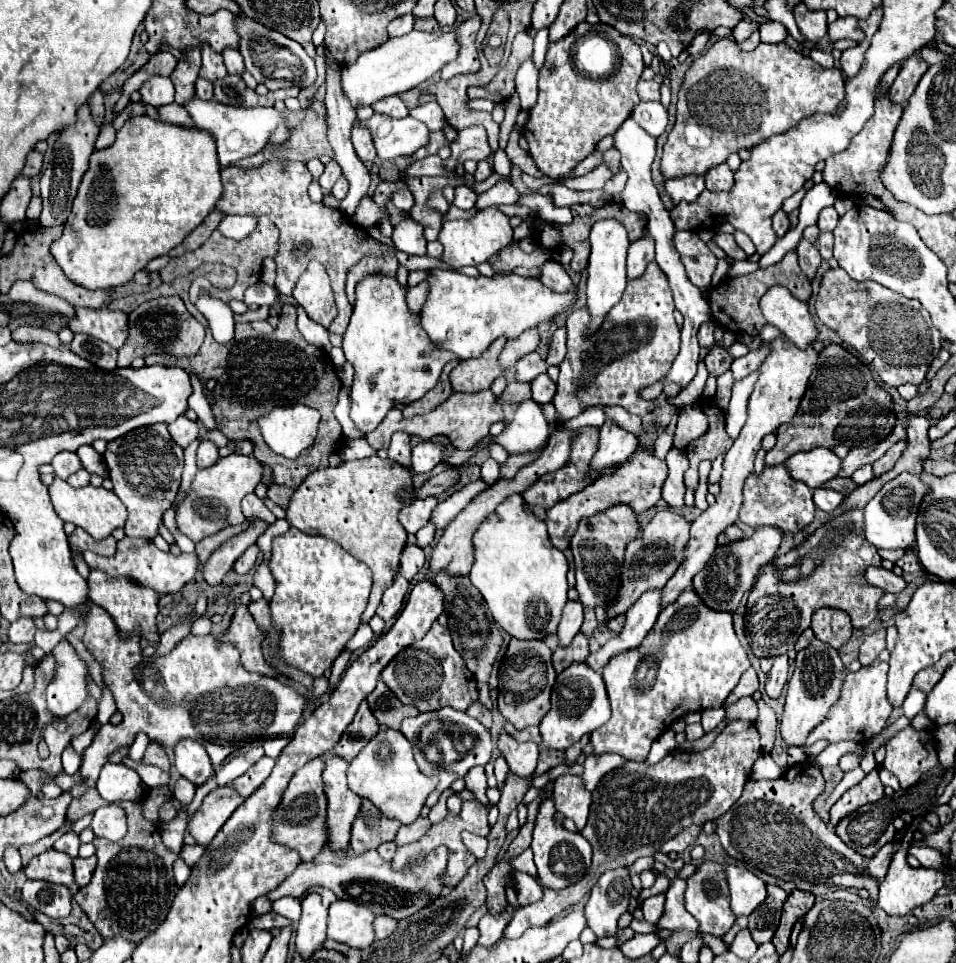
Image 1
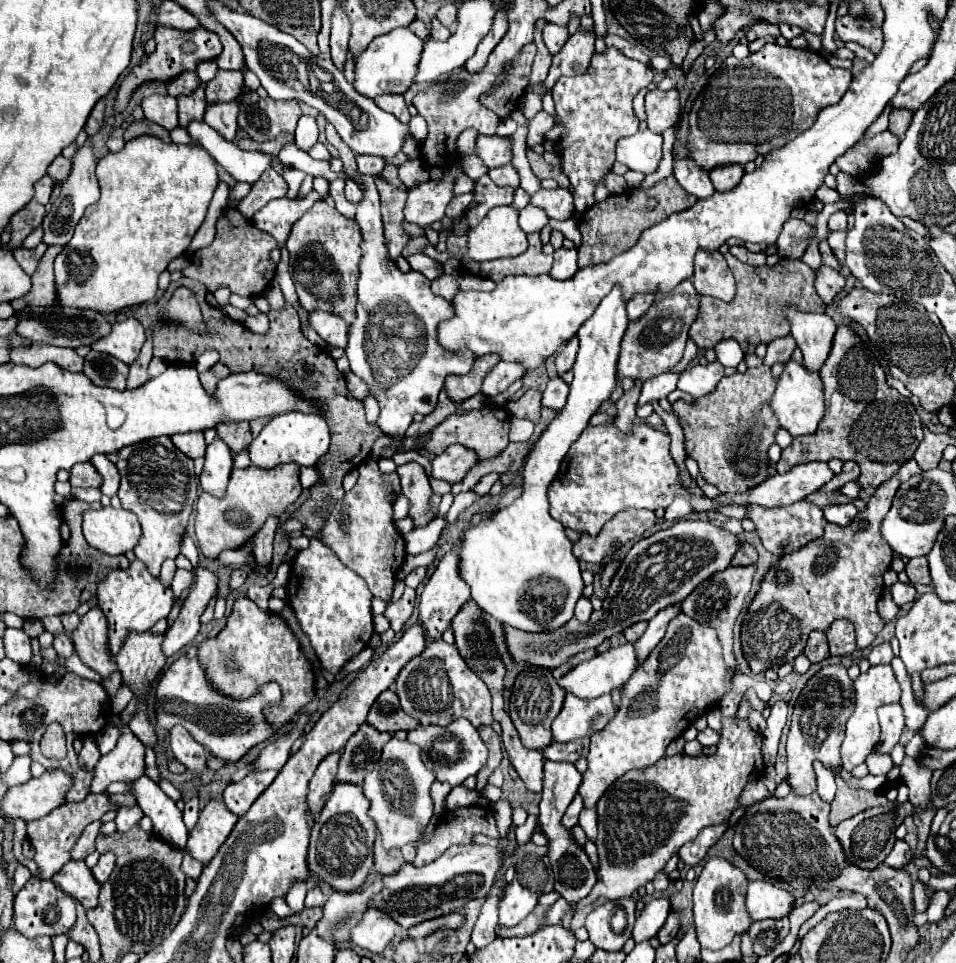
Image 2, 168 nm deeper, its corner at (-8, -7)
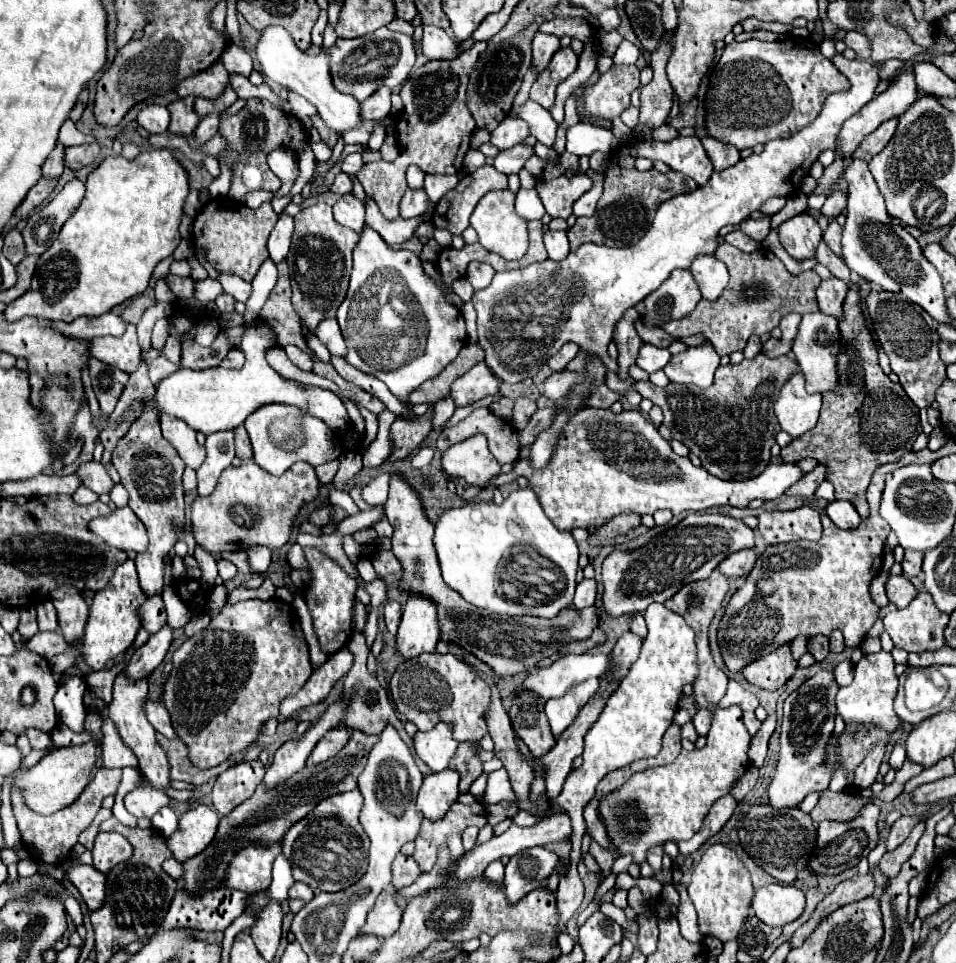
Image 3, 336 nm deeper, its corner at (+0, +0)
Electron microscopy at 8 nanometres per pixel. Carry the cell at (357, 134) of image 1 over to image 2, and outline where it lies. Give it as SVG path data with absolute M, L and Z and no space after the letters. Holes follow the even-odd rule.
M358 156L358 172L378 176L384 168L384 160L380 156Z

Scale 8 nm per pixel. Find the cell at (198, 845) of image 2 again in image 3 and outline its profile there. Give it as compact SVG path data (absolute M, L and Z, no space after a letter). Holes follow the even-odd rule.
M204 803L196 805L194 809L188 809L180 817L178 831L166 839L172 855L184 863L200 851L204 851L208 843L214 839L218 823L220 815Z

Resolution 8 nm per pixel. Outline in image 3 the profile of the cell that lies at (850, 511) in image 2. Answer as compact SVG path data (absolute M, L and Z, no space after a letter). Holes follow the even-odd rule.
M832 501L826 505L826 515L842 529L852 529L860 523L858 511L848 501Z

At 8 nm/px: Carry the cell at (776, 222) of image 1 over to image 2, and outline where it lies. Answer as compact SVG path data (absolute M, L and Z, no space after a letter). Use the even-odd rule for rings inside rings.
M788 218L778 238L778 254L782 258L802 258L810 242L814 240L814 228L804 220Z

